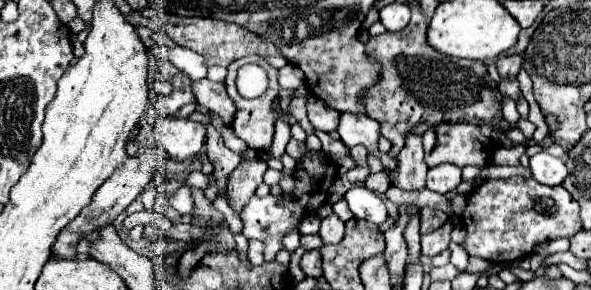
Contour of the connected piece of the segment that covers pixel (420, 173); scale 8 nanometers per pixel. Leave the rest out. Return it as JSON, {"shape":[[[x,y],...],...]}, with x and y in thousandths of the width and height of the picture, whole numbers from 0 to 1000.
{"shape":[[[687,466],[687,493],[673,528],[673,590],[667,603],[667,631],[687,659],[711,659],[721,638],[724,569],[717,562],[714,521],[714,466]]]}

